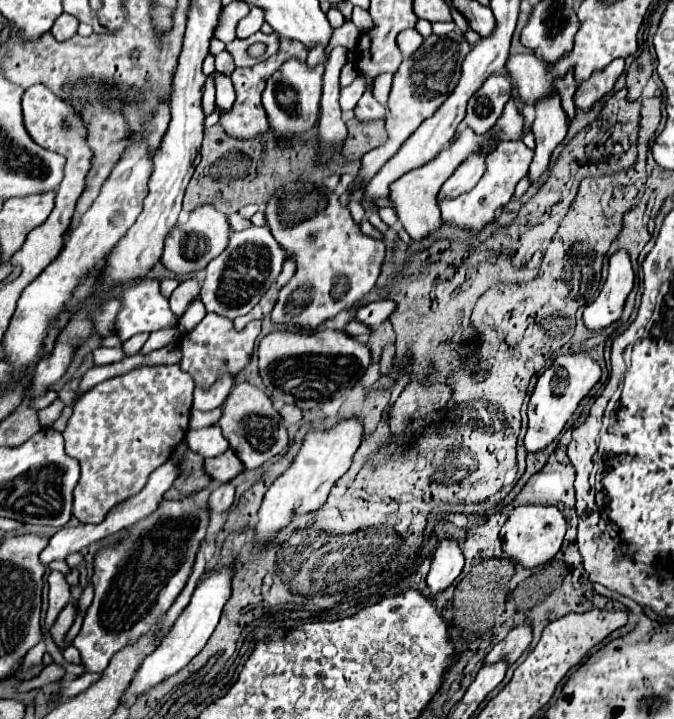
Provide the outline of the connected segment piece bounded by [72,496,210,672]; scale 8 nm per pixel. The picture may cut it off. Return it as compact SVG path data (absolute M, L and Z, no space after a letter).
M194 496L172 502L162 500L154 514L130 528L126 540L96 554L92 578L94 602L84 616L82 630L72 642L82 656L86 672L104 672L116 652L158 626L186 586L208 520L208 510L198 506Z

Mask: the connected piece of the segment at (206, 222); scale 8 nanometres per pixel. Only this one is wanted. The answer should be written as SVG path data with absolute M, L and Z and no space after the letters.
M204 204L204 206L196 208L184 224L178 224L174 228L174 232L170 232L170 236L166 236L162 264L178 276L200 272L206 268L206 264L212 258L216 258L220 252L224 252L224 248L228 246L230 234L232 234L232 226L228 222L228 216L218 212L214 206Z

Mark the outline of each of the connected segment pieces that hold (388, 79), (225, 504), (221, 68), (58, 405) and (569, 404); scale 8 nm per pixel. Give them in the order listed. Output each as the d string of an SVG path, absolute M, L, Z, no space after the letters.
M380 74L376 80L374 80L374 96L380 104L386 106L388 102L388 94L390 94L390 88L392 88L392 74Z
M228 482L228 484L218 486L218 488L210 494L210 500L208 500L208 510L210 510L210 514L214 514L214 512L220 512L220 514L222 514L222 512L230 510L232 500L234 500L234 484Z
M222 50L222 52L216 56L216 70L218 70L218 72L226 72L226 74L230 74L234 68L236 68L236 66L234 66L234 58L232 58L232 54L230 54L228 50Z
M56 400L56 402L54 402L54 404L50 404L48 408L40 410L40 412L38 412L40 426L42 426L42 428L48 428L48 426L52 426L52 422L56 422L56 420L60 418L60 414L62 414L62 408L64 408L62 400Z
M556 354L552 360L552 366L544 370L536 382L534 394L530 396L528 404L528 432L524 436L526 452L540 452L548 444L556 440L556 436L562 432L566 422L574 416L584 396L592 390L592 386L600 380L600 366L588 358L586 354Z

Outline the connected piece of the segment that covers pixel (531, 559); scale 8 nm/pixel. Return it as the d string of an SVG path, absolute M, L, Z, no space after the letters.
M518 506L510 514L508 522L500 530L502 550L506 556L516 560L522 568L532 570L536 566L548 564L562 546L566 534L566 520L554 506Z

